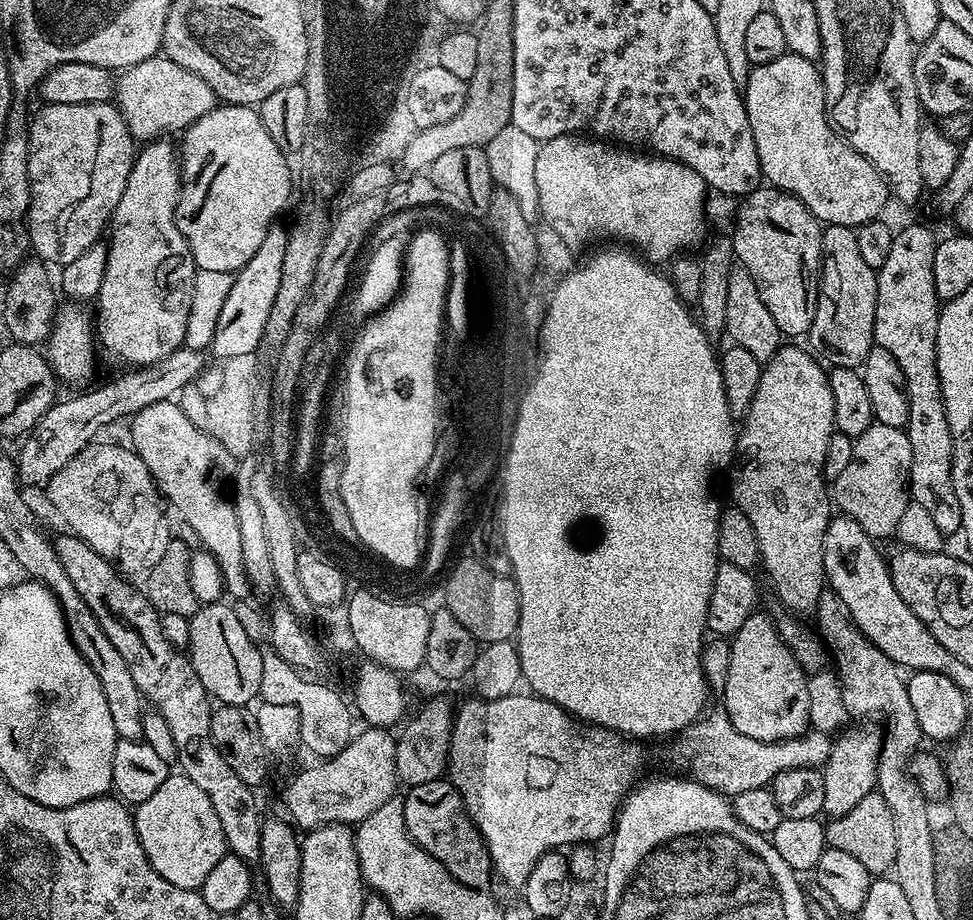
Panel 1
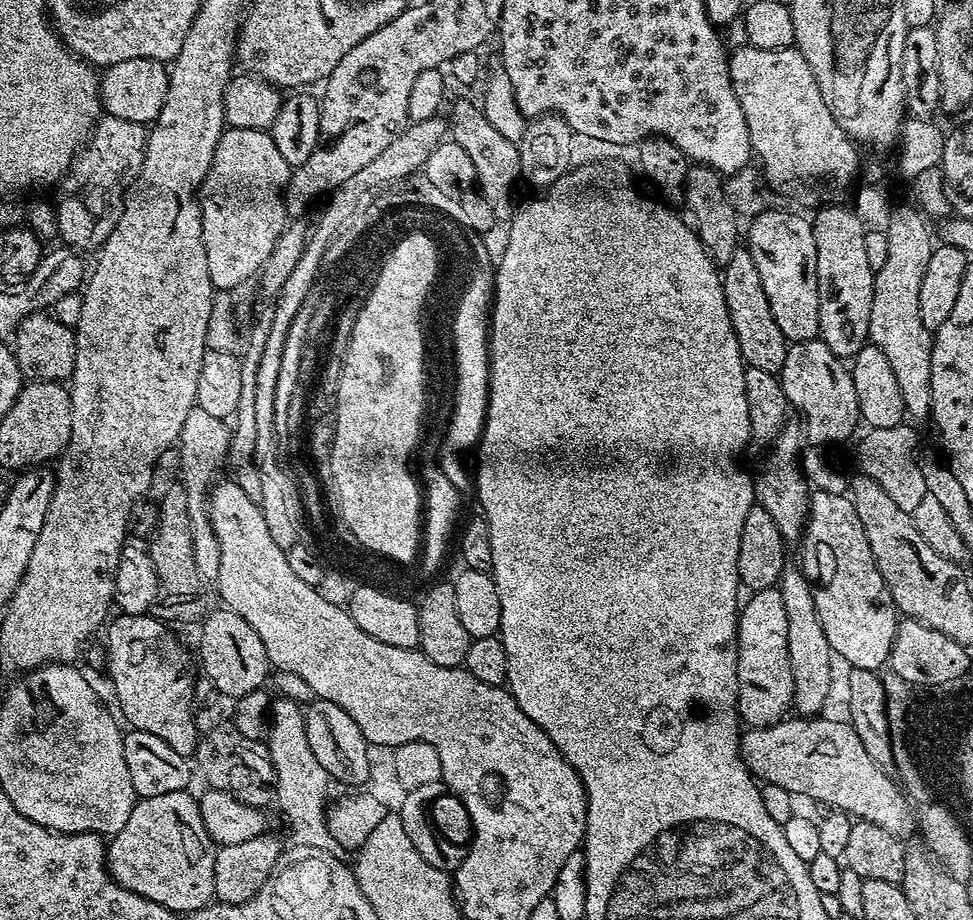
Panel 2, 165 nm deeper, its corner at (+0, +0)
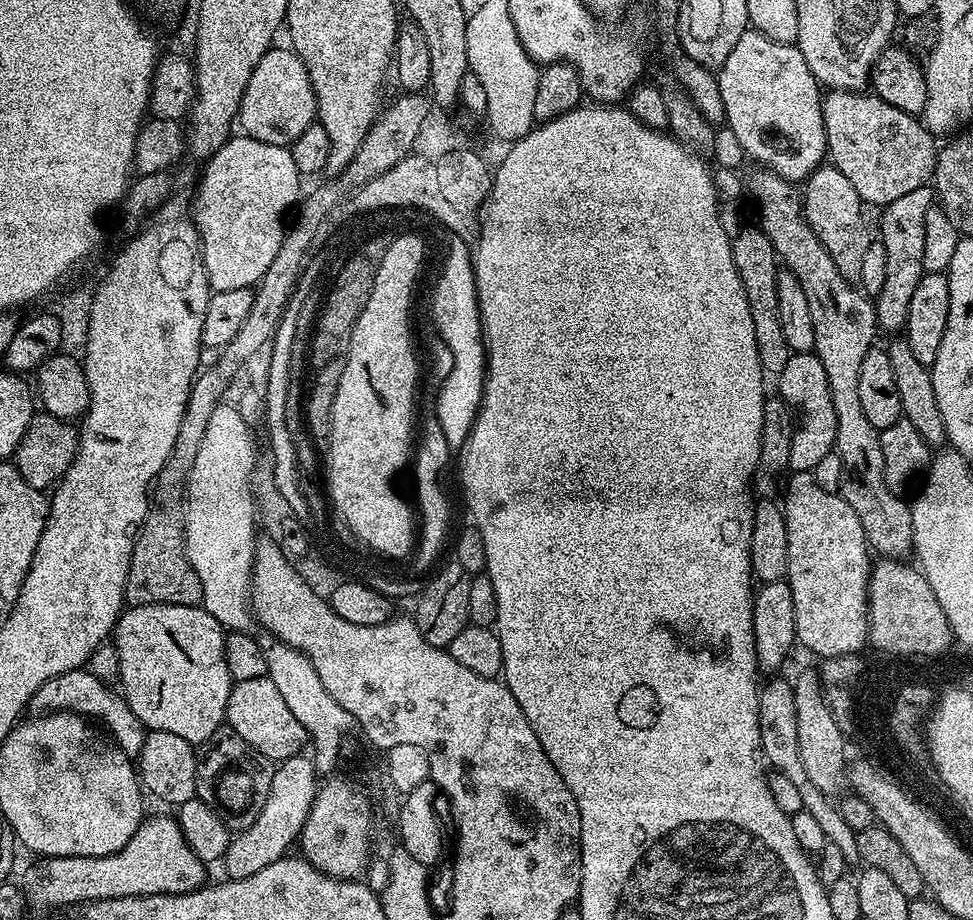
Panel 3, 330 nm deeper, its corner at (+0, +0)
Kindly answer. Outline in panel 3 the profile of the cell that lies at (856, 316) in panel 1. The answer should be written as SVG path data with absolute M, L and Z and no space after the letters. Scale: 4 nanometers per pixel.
M821 166L814 169L807 180L803 181L802 188L804 188L802 207L810 230L818 234L818 242L826 246L826 254L834 258L834 266L838 266L838 270L844 276L860 277L866 246L874 242L874 236L873 233L872 236L868 233L868 224L864 221L863 210L865 209L854 186L850 186L850 181L846 178L846 174L842 174L842 170L831 166Z

